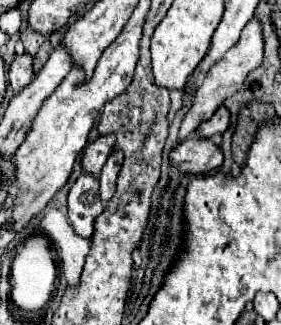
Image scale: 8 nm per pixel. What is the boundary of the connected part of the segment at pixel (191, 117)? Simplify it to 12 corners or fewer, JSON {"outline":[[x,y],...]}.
{"outline":[[261,21],[199,85],[179,141],[209,119],[263,63]]}

